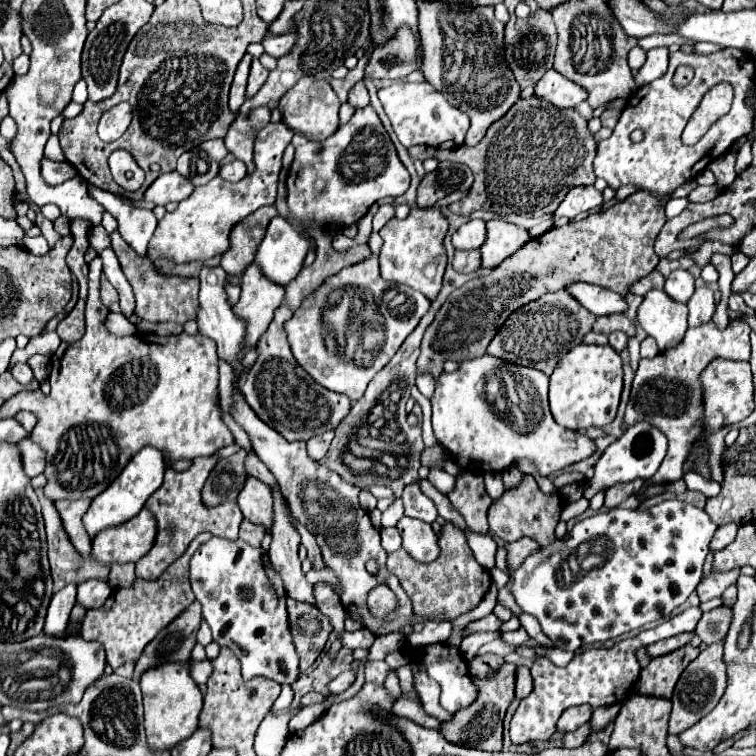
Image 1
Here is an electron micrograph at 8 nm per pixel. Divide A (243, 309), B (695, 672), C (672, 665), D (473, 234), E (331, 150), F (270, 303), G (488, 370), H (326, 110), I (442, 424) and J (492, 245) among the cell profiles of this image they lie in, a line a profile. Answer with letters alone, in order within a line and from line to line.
A F
B
C
D
E
G I
H
J

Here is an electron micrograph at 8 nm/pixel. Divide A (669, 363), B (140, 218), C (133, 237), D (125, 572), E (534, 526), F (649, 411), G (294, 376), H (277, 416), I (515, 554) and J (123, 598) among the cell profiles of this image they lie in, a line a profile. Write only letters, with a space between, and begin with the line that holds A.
A F
B C
D
E
G H
I
J

